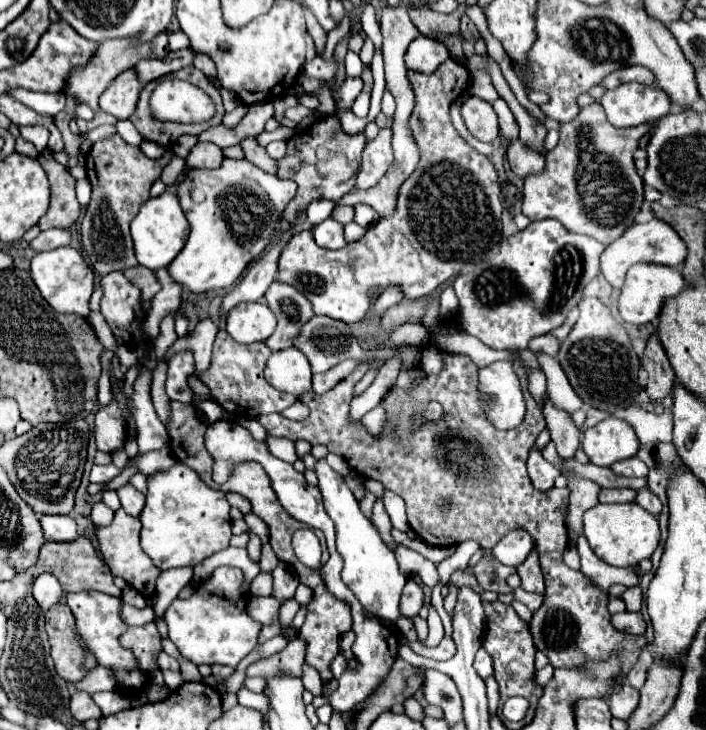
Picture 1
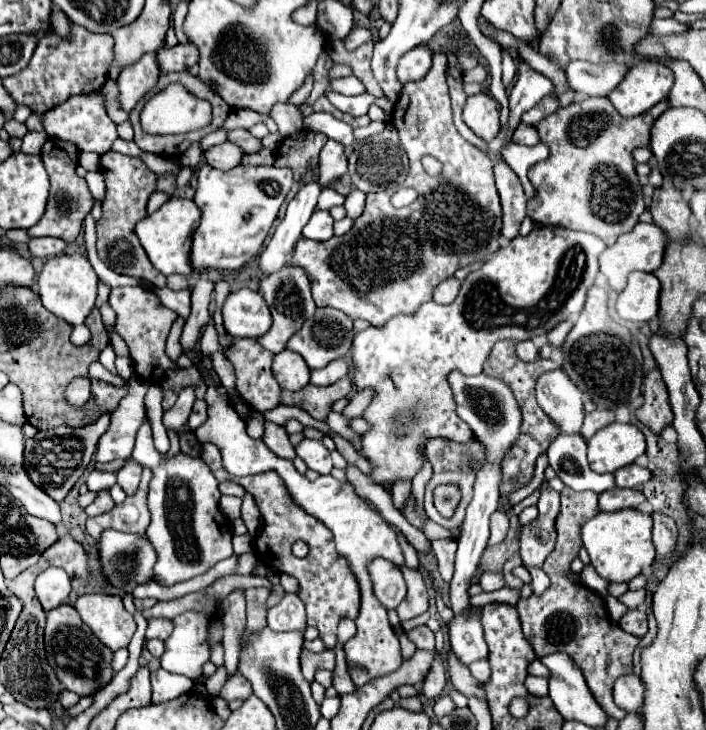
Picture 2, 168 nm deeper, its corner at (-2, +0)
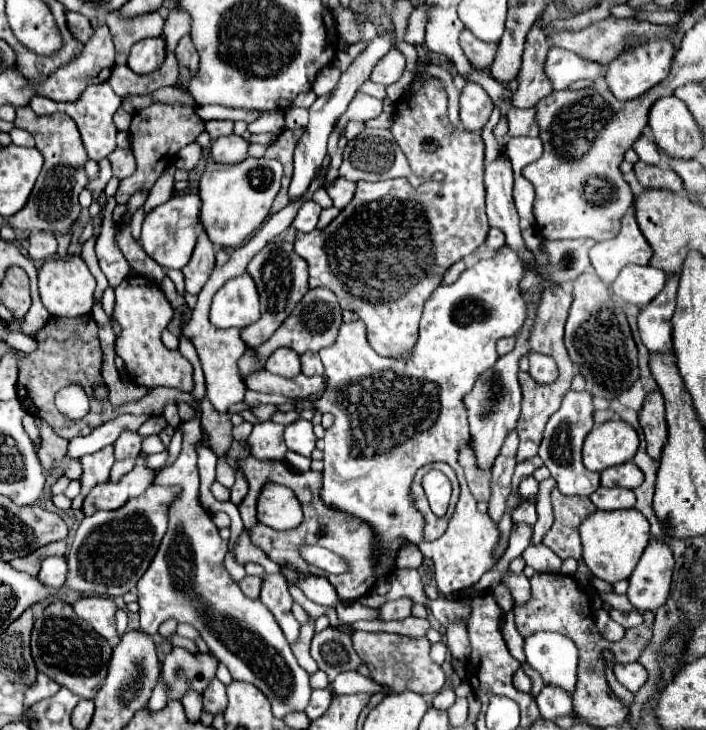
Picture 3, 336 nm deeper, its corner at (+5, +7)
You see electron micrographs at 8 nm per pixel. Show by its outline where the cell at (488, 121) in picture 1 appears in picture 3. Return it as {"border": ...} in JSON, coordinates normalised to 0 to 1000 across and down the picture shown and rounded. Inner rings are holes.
{"border":[[[660,114],[660,119],[654,122],[654,130],[652,130],[654,171],[663,179],[680,182],[683,174],[688,171],[697,149],[700,149],[700,144],[697,144],[697,136],[691,133],[691,127],[686,127],[686,122],[674,114]]]}

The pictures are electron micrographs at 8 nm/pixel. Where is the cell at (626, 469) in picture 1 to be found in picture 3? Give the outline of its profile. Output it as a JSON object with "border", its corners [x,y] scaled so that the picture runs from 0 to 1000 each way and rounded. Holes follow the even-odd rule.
{"border":[[[884,634],[875,640],[861,640],[850,648],[850,664],[853,667],[884,667],[884,670],[901,670],[907,667],[907,659],[912,651],[898,634]]]}

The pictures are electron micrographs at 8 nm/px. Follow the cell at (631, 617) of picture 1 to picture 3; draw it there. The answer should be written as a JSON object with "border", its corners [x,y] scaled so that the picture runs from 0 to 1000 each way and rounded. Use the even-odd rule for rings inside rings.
{"border":[[[867,834],[864,837],[864,845],[878,853],[884,862],[892,862],[892,859],[901,859],[901,856],[909,856],[909,842],[904,837],[890,837],[890,840],[881,840],[881,837],[873,837]]]}

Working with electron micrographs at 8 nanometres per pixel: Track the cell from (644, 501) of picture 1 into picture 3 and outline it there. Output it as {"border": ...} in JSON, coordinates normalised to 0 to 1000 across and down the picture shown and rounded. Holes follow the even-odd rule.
{"border":[[[921,741],[909,766],[904,768],[895,790],[890,793],[890,821],[904,837],[929,837],[935,834],[949,812],[955,763],[943,744]]]}

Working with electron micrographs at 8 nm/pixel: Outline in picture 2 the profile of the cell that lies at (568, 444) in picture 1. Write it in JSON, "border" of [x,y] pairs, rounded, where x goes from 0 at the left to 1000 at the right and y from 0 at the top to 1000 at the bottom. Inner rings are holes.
{"border":[[[797,507],[772,510],[761,521],[761,553],[792,586],[792,595],[817,595],[826,581],[826,540]]]}

